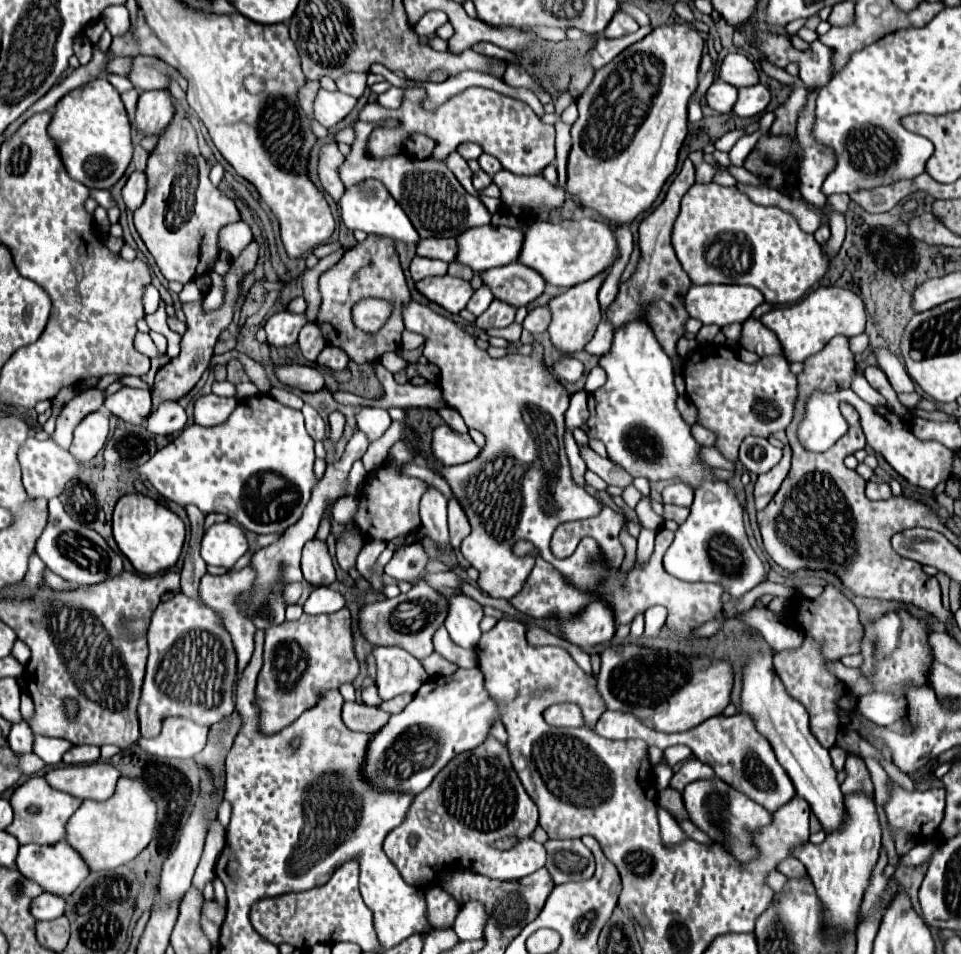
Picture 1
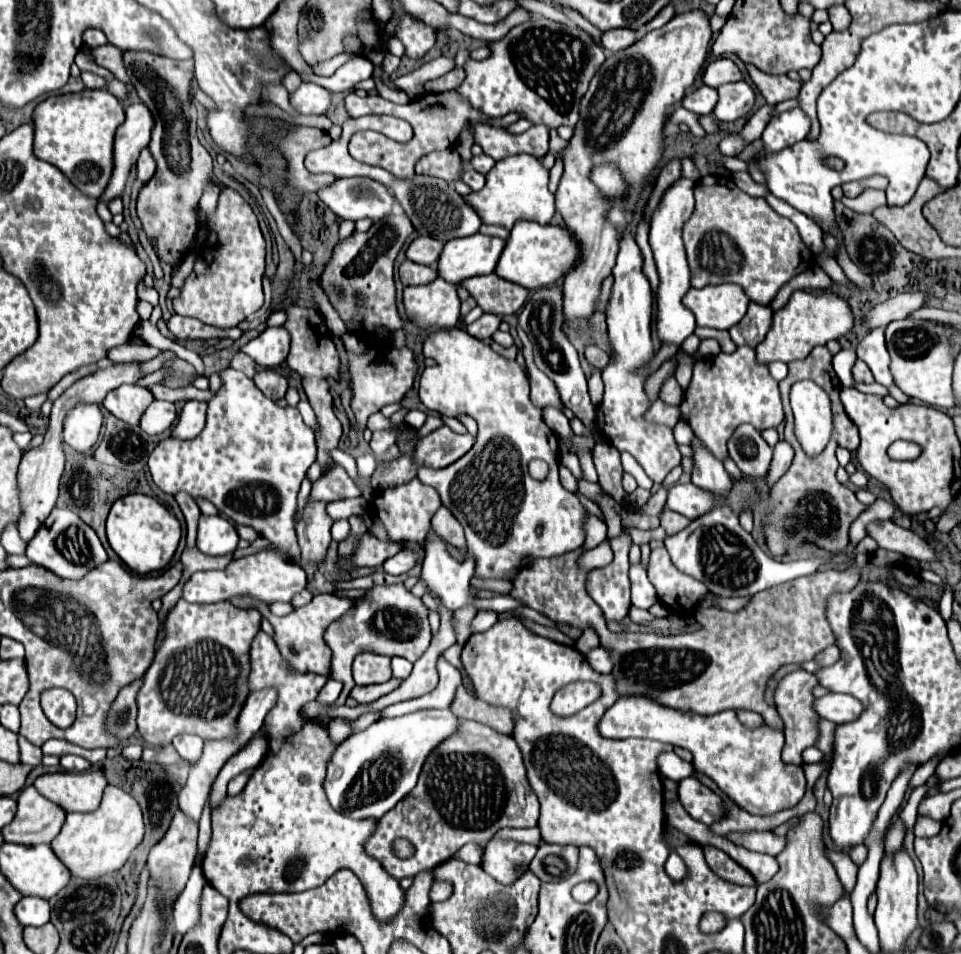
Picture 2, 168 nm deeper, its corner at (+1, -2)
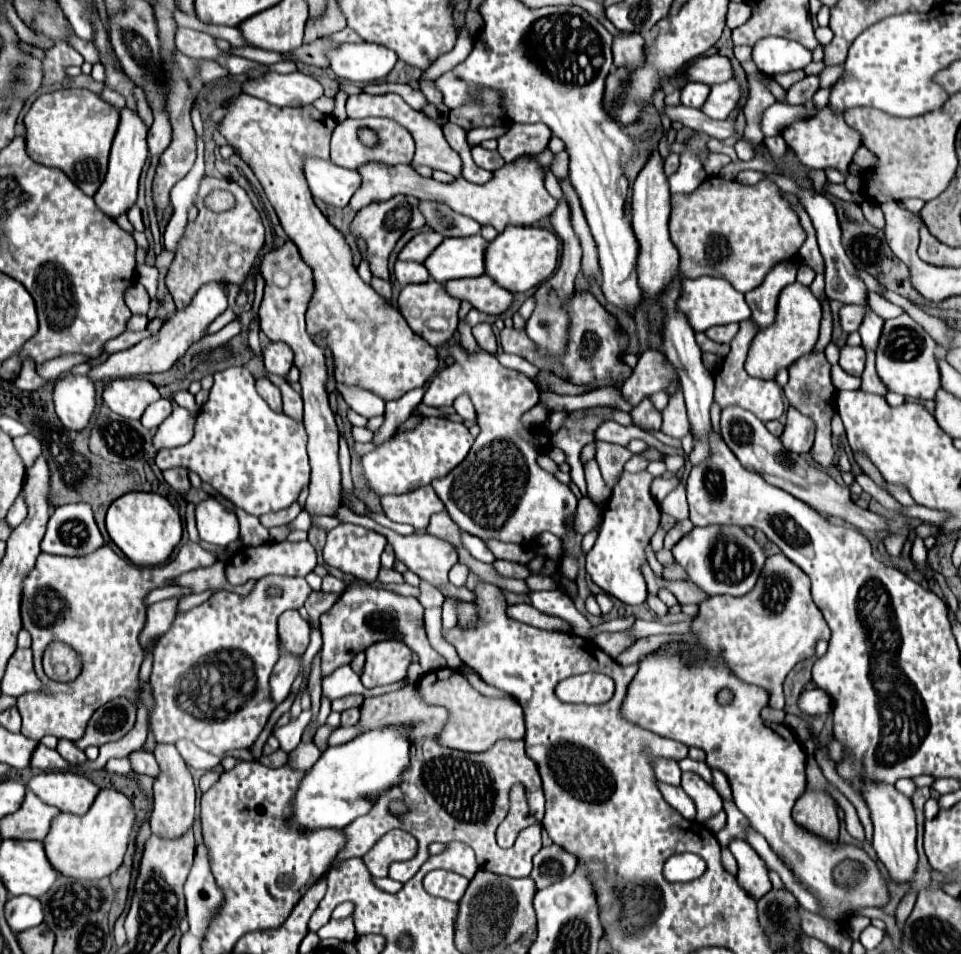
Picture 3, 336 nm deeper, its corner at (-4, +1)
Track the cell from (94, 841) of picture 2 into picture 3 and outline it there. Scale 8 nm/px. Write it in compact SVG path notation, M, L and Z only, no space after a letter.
M103 789L95 797L91 809L85 815L67 815L59 813L51 821L51 829L43 839L45 855L51 867L71 879L103 879L109 877L123 861L131 829L135 825L135 813L131 801L115 791Z

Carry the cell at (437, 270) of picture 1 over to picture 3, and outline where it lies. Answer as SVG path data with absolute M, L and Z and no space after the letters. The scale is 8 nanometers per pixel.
M397 261L395 263L395 279L401 285L409 285L409 283L425 283L429 279L427 269L423 267L423 263L407 263L407 261Z

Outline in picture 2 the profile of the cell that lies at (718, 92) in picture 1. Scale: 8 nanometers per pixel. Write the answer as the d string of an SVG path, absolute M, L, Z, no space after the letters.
M700 86L694 94L682 100L682 106L696 112L696 114L712 114L714 106L718 104L718 92L710 86Z

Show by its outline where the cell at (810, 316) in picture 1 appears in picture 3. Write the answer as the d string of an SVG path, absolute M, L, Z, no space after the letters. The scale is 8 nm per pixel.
M801 283L787 285L779 295L775 321L769 327L761 329L749 345L745 371L757 379L775 379L779 369L789 367L799 357L811 353L819 337L819 325L821 325L821 303L815 299L811 289Z

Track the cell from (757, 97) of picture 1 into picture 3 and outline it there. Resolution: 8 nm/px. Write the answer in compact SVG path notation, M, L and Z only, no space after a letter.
M729 79L727 83L719 83L715 87L711 87L711 93L707 97L707 101L703 103L701 111L711 117L711 119L727 119L729 113L739 107L741 101L741 91L737 81Z

